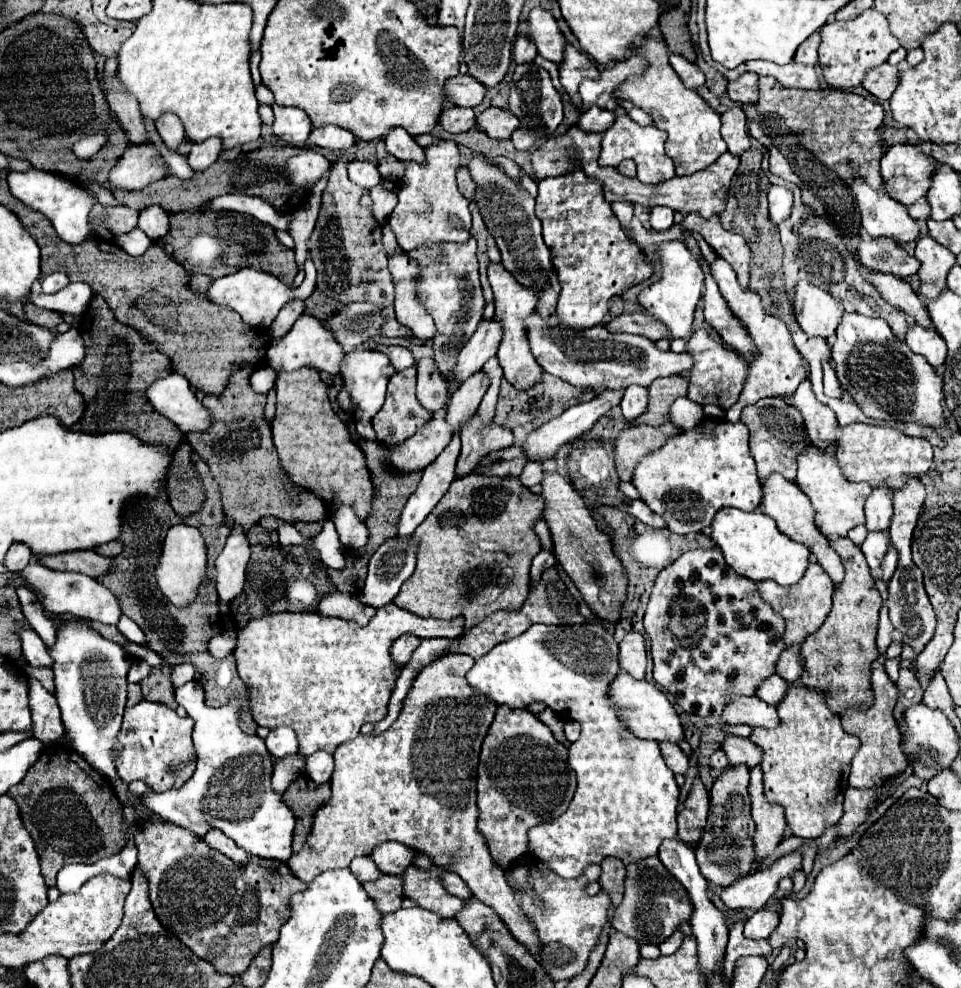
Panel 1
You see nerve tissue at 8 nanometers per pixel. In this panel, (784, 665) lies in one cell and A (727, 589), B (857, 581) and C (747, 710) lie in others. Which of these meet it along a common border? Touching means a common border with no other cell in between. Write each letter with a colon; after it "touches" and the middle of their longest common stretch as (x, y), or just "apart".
A: touches (777, 658)
B: touches (802, 663)
C: apart

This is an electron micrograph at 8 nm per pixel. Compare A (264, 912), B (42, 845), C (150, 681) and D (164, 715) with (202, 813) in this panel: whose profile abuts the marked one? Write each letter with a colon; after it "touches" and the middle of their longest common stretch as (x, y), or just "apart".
A: touches (174, 824)
B: touches (101, 858)
C: touches (174, 697)
D: touches (196, 761)

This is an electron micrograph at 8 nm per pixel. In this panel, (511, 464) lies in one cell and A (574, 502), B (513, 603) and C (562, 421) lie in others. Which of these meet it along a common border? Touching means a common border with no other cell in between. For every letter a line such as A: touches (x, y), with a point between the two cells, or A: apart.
A: apart
B: touches (493, 476)
C: touches (522, 454)

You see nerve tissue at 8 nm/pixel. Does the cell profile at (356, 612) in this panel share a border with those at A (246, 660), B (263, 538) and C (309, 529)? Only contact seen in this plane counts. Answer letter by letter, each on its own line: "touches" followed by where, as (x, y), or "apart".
A: touches (346, 619)
B: touches (328, 593)
C: apart

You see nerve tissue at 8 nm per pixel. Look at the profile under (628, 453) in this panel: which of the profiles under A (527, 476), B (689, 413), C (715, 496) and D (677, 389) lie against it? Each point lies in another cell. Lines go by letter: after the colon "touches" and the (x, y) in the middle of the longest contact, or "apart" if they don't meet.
A: apart
B: touches (675, 425)
C: touches (653, 450)
D: touches (649, 425)

